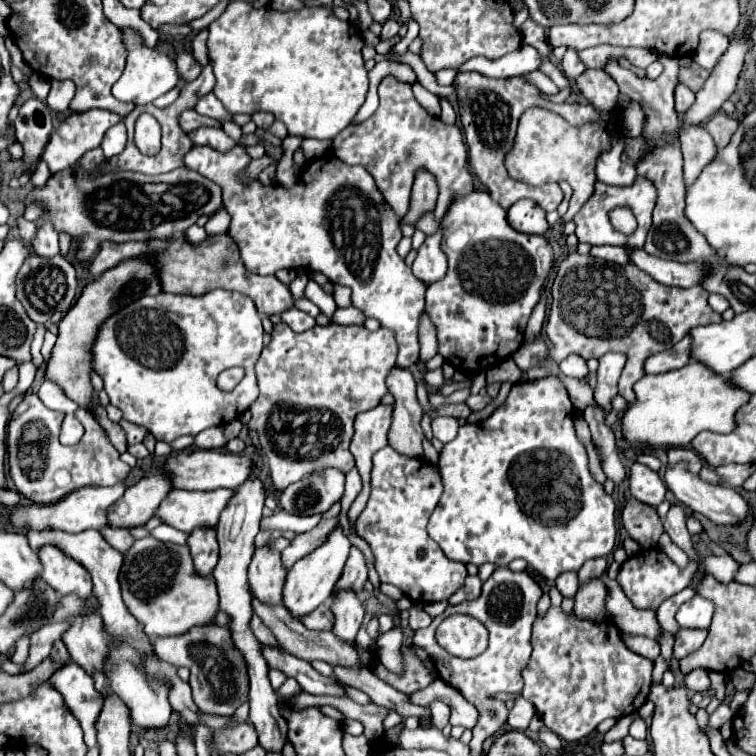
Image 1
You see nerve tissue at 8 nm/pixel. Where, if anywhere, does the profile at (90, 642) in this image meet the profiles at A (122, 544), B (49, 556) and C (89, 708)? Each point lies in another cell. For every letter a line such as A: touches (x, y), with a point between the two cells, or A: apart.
A: apart
B: touches (75, 594)
C: touches (81, 667)

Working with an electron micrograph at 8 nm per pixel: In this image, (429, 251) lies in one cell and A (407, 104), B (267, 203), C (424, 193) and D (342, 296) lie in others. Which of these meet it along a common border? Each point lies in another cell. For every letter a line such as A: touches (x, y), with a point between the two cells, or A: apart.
A: touches (434, 232)
B: touches (417, 277)
C: apart
D: apart

